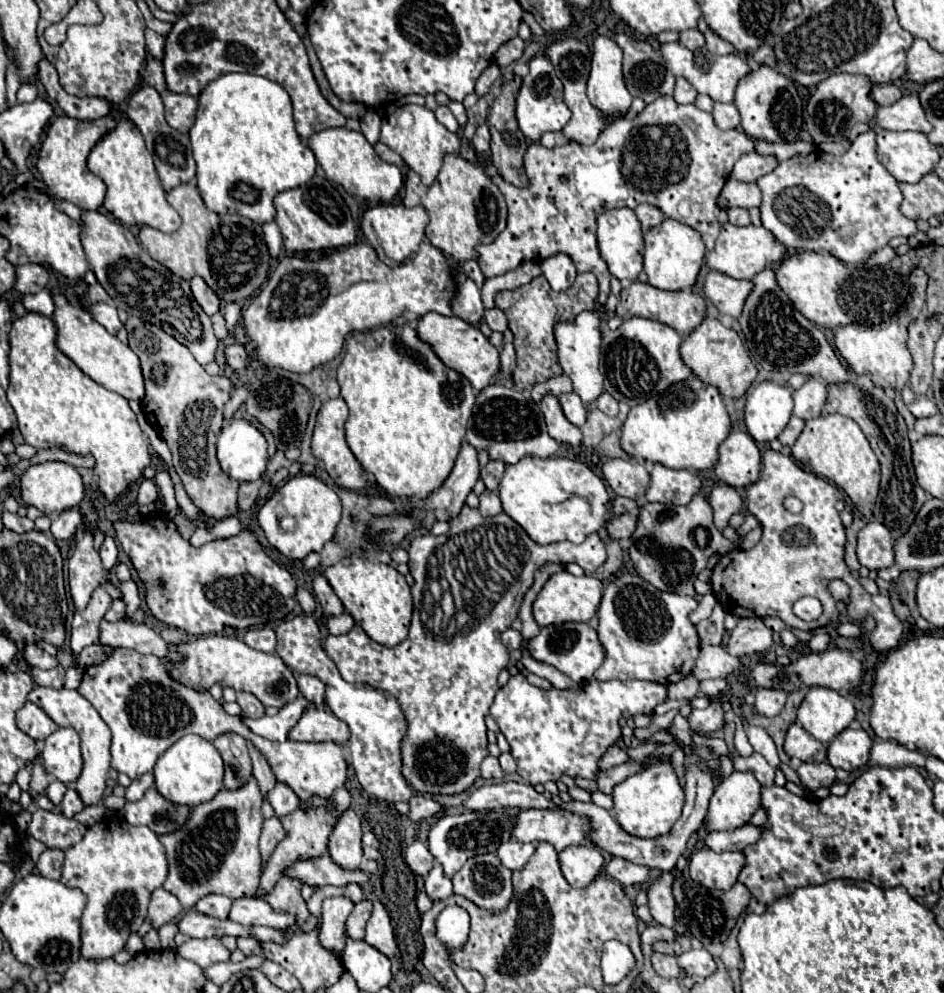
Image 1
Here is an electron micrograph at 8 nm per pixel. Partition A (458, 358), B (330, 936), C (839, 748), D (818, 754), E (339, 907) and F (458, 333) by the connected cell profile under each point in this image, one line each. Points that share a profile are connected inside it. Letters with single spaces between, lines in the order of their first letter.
A F
B E
C
D

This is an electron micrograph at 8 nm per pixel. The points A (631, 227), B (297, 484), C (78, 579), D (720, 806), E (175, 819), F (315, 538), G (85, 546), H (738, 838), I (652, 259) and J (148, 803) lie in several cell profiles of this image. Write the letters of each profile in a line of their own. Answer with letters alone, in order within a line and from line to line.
A
B F
C G
D
E J
H
I

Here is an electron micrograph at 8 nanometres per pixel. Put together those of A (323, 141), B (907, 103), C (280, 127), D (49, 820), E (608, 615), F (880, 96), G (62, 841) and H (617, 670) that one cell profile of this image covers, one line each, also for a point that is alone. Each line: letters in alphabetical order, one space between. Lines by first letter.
A
B
C
D G
E H
F

